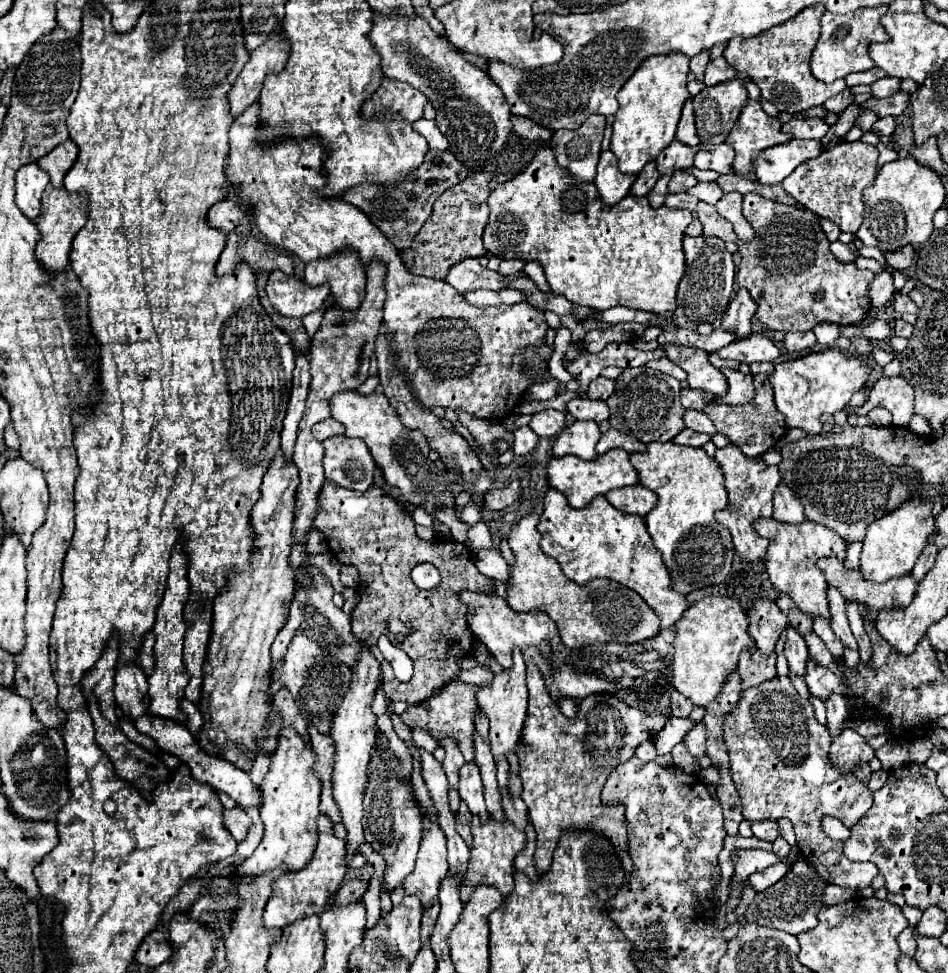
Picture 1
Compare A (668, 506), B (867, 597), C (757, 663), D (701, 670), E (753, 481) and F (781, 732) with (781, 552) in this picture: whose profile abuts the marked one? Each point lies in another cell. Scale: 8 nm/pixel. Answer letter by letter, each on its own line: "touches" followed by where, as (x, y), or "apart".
A: touches (769, 578)
B: touches (822, 571)
C: apart
D: apart
E: touches (762, 536)
F: apart

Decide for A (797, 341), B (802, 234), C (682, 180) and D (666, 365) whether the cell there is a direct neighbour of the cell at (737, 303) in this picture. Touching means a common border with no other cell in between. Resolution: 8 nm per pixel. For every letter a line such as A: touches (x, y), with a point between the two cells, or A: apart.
A: apart
B: touches (751, 298)
C: apart
D: apart

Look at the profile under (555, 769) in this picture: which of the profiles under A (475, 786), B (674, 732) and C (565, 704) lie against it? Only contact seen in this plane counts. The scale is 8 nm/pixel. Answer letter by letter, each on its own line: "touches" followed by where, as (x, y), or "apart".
A: apart
B: touches (661, 728)
C: touches (565, 715)

